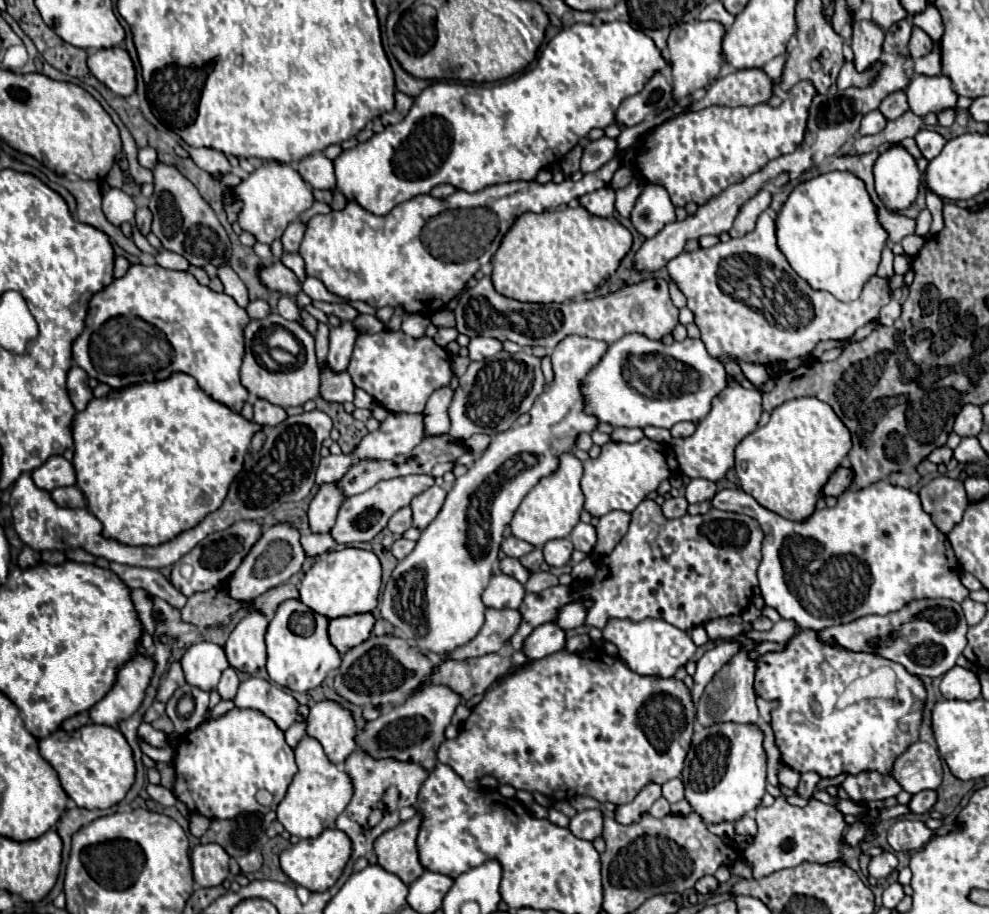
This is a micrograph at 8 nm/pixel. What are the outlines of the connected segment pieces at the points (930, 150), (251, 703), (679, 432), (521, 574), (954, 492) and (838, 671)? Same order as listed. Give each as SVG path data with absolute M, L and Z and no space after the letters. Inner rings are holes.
M919 130L919 132L915 134L915 142L917 142L921 154L923 154L927 160L933 160L933 158L943 150L943 146L947 144L947 140L945 140L941 134L931 132L931 130Z
M249 676L239 684L235 706L263 712L281 730L287 730L295 720L299 720L297 716L299 702L281 686L257 676Z
M679 422L671 428L671 436L673 438L685 438L685 436L691 436L695 432L695 424L693 422Z
M505 558L505 560L501 560L501 572L517 578L521 584L525 584L529 580L529 576L531 576L531 570L525 568L517 558Z
M939 476L939 478L931 480L927 486L923 486L919 496L921 496L923 508L931 514L933 522L945 534L955 524L961 522L963 510L969 504L963 484L959 480L951 480L945 476Z
M803 630L783 652L759 656L755 690L761 698L773 704L771 726L775 742L783 754L783 762L797 772L813 770L821 774L821 778L837 776L841 772L857 774L861 770L879 770L881 774L889 774L891 762L919 736L925 688L921 680L907 674L903 666L879 658L877 654L833 650L835 646L819 646L813 630ZM881 666L893 668L897 676L897 694L893 698L863 700L845 706L843 710L837 708L837 700L849 682L867 676ZM797 714L803 716L801 722L793 722L791 716Z

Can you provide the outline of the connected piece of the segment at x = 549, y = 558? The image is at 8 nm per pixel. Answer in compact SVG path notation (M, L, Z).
M559 538L559 540L549 540L543 546L543 556L549 566L565 566L571 560L573 544L569 538Z

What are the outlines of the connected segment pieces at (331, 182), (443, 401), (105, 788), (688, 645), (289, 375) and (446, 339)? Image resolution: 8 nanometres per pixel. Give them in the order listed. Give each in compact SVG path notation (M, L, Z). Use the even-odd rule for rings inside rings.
M311 154L299 162L299 174L301 178L311 186L319 190L327 190L335 186L335 168L333 162L323 154Z
M451 386L437 388L437 390L429 396L427 406L425 406L425 410L423 410L427 434L443 434L443 432L449 430L447 406L449 406L451 398L453 398L453 388L451 388Z
M87 724L73 734L57 730L39 740L41 756L57 772L63 790L79 808L111 808L125 798L135 780L135 762L123 734L111 726Z
M647 618L643 622L627 622L627 620L607 622L607 626L603 628L603 640L617 646L619 658L625 662L629 670L641 676L657 676L657 678L673 678L675 672L681 666L685 666L697 650L687 632L653 618Z
M281 320L277 322L279 326L287 326L287 330L291 330L295 334L295 338L301 342L303 350L305 350L305 362L299 366L299 368L293 368L293 370L287 370L287 372L275 372L275 370L269 370L269 368L263 368L259 362L257 362L257 356L255 354L247 354L245 350L245 356L243 356L243 366L241 366L241 384L249 390L251 396L255 398L263 398L271 404L277 404L281 408L289 408L289 406L303 406L307 400L315 400L319 396L319 366L317 366L317 356L315 356L315 340L313 336L303 328L299 326L297 322L287 322Z
M443 326L443 328L437 330L437 334L435 334L433 340L435 340L439 346L445 348L449 342L457 340L457 330L455 330L455 328L447 328L447 326Z

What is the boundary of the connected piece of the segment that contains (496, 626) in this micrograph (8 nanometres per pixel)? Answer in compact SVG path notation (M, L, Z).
M487 608L485 624L477 632L477 636L467 644L457 646L453 652L439 656L439 662L435 664L435 668L445 660L467 660L467 658L479 658L485 654L499 652L503 644L515 634L519 622L521 622L521 614L517 610Z

